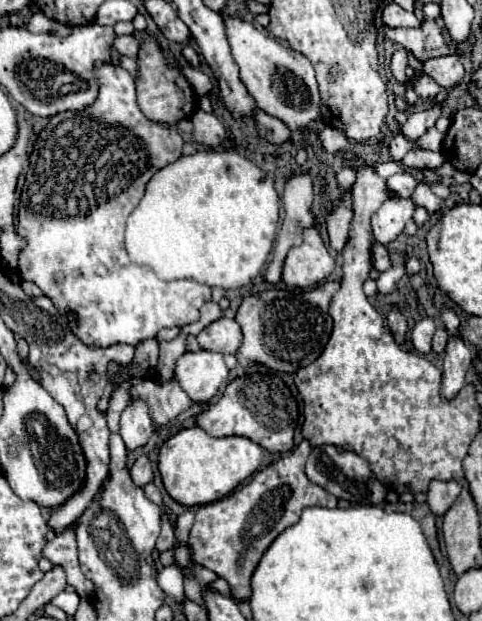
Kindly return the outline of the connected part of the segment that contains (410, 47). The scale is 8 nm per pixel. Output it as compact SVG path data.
M424 20L420 28L384 28L388 40L396 40L408 52L414 54L416 60L426 62L430 58L454 54L452 42L442 34L434 20Z

